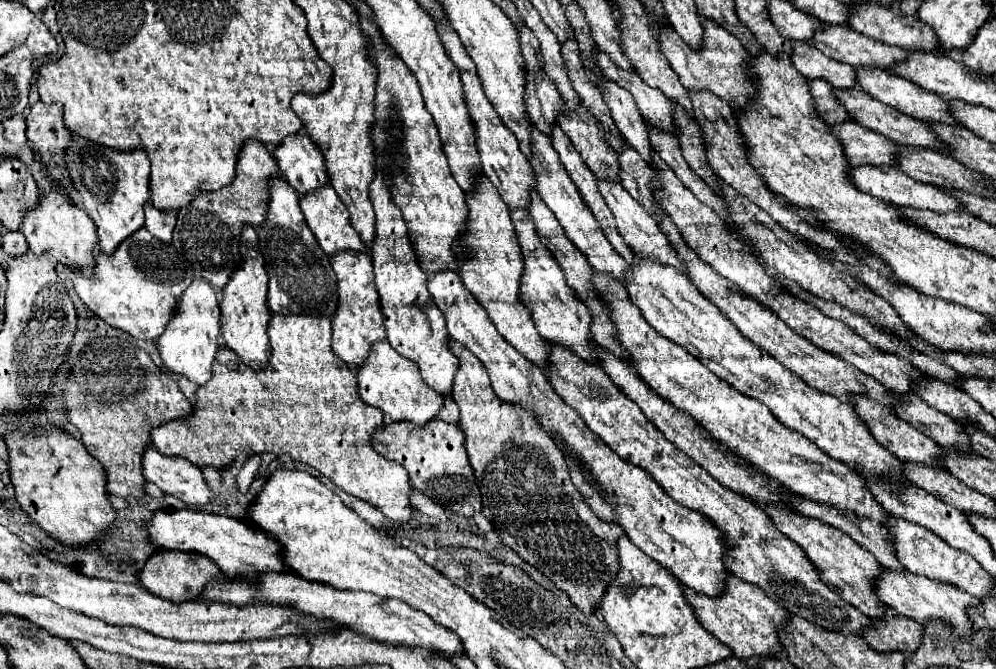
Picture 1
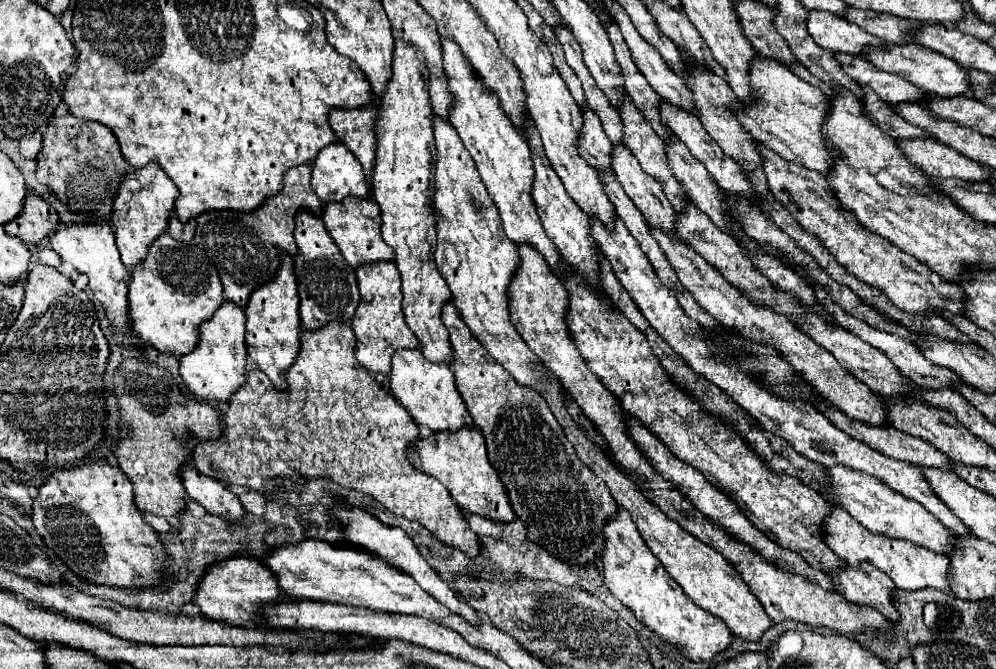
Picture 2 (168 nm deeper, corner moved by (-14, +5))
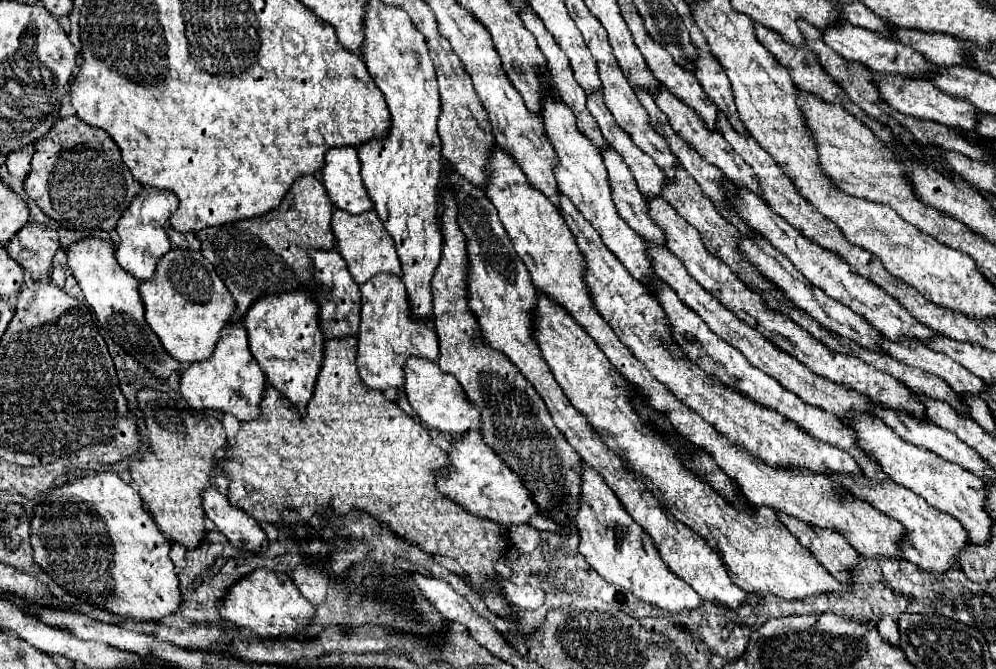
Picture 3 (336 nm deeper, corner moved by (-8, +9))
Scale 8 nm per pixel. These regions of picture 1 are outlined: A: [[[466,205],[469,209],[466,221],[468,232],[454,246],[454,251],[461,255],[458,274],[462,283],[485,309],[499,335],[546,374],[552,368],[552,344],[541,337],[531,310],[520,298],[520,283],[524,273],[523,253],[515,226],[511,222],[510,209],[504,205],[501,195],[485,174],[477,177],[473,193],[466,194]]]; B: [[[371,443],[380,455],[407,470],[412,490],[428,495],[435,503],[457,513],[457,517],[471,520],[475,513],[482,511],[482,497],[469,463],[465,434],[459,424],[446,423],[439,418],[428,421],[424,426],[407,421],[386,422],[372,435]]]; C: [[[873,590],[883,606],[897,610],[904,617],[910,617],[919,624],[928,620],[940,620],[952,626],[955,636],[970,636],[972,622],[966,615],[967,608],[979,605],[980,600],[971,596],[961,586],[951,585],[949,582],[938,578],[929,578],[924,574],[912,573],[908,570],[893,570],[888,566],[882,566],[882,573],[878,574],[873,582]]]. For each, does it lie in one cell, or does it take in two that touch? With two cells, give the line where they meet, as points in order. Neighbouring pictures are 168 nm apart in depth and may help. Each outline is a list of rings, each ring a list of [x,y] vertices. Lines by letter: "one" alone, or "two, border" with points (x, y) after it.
A: one
B: one
C: one

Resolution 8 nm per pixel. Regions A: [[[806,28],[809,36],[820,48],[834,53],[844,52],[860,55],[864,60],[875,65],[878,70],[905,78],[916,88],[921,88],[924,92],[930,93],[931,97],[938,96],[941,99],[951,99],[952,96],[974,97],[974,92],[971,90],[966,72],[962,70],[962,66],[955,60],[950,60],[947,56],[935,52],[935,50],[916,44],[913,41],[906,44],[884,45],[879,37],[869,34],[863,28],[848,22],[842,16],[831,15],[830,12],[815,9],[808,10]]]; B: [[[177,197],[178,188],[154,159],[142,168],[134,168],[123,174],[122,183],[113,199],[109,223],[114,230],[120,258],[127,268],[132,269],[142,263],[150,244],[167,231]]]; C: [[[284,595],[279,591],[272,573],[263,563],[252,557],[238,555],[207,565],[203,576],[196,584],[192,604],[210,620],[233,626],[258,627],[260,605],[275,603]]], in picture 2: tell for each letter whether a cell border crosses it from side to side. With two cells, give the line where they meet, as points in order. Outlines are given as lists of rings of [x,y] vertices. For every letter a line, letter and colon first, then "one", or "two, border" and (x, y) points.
A: two, border (882, 45), (864, 46), (860, 54)
B: one
C: one

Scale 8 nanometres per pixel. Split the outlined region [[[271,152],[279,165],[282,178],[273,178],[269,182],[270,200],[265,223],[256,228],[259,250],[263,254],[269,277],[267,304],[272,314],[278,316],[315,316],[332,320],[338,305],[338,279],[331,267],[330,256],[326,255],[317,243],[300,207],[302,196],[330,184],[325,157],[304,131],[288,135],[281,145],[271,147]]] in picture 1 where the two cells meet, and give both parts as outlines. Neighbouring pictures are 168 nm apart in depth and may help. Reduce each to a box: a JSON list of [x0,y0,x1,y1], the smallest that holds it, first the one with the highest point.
[[271,131,330,196],[256,178,338,320]]

